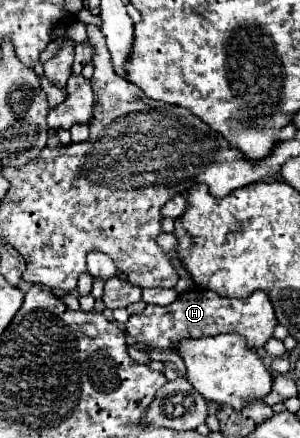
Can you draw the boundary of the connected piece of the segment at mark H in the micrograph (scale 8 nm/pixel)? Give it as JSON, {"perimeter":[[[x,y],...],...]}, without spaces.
{"perimeter":[[[194,288],[180,294],[178,300],[168,306],[146,306],[142,312],[132,314],[130,320],[126,322],[126,330],[134,340],[162,350],[172,350],[180,340],[186,338],[204,338],[204,336],[218,336],[228,332],[244,336],[250,348],[260,348],[268,338],[272,338],[276,324],[278,320],[272,302],[268,294],[262,290],[256,290],[248,298],[230,300],[218,296],[212,290]]]}

